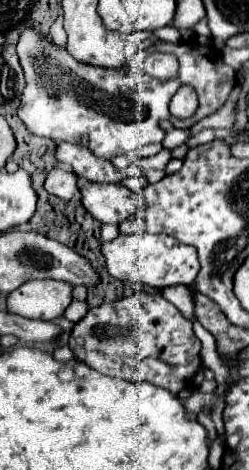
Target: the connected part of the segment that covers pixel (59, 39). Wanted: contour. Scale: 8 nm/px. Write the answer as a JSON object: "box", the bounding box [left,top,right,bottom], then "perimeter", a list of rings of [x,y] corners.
{"box":[50,17,66,49],"perimeter":[[[62,17],[50,27],[50,39],[56,47],[60,47],[60,49],[66,47],[66,32],[62,29]]]}

